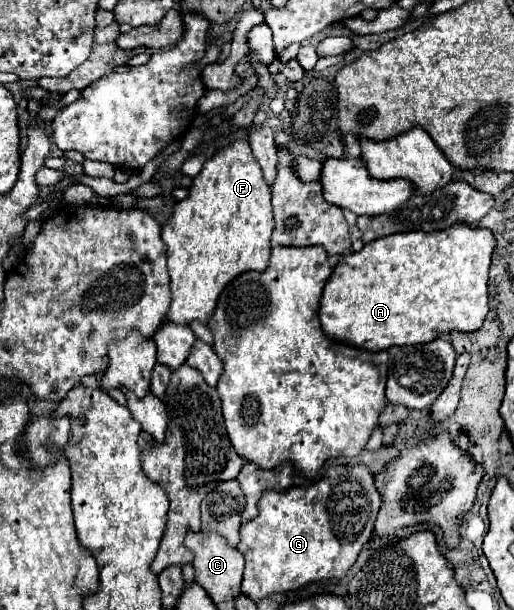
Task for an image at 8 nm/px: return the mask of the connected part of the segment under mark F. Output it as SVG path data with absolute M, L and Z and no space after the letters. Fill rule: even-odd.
M236 138L224 148L216 150L212 158L208 158L198 176L192 178L192 186L188 190L188 198L180 200L168 222L162 226L162 240L168 246L168 274L170 274L170 290L172 304L166 314L168 320L178 324L188 324L192 320L206 320L212 316L216 300L224 286L246 270L262 272L266 268L270 256L270 234L273 233L272 188L266 186L260 164L252 156L250 144L244 138Z

